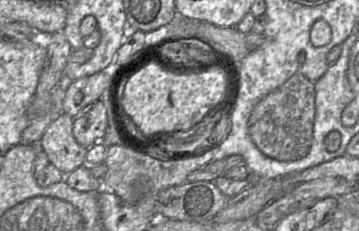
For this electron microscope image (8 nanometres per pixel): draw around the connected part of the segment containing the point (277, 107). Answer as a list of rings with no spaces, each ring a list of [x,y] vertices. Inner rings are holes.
[[[297,73],[255,105],[248,121],[248,129],[253,142],[263,154],[289,162],[309,153],[316,112],[314,86],[312,81]]]

